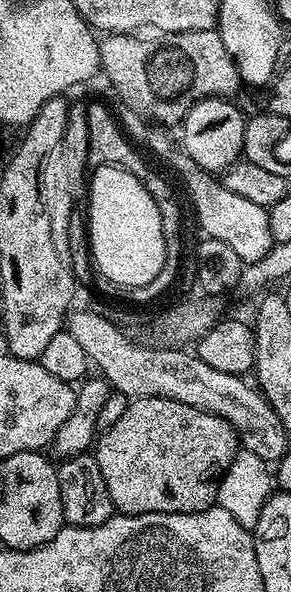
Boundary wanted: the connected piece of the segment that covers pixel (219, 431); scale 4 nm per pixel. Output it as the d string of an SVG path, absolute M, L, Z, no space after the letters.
M167 398L130 399L119 422L104 429L95 440L95 455L103 482L107 482L107 494L111 494L114 509L127 516L152 512L202 512L214 507L217 485L238 451L237 432L223 418Z

